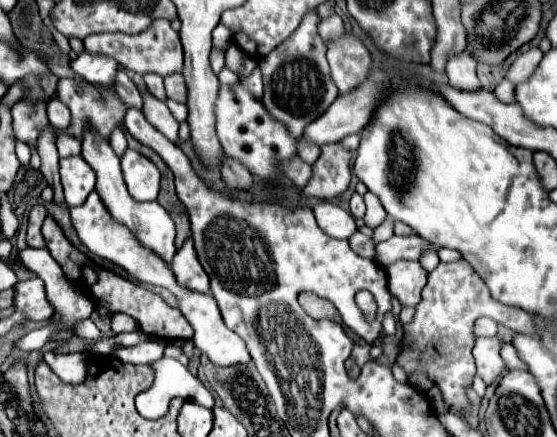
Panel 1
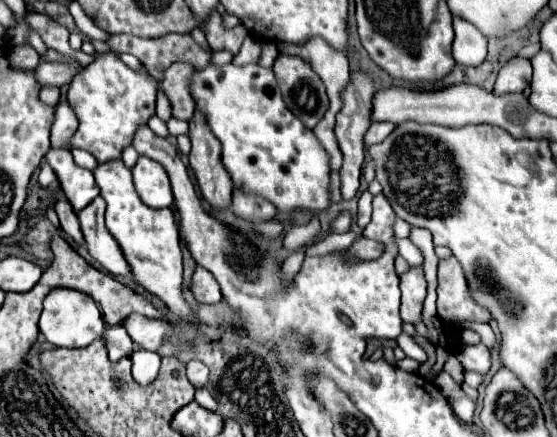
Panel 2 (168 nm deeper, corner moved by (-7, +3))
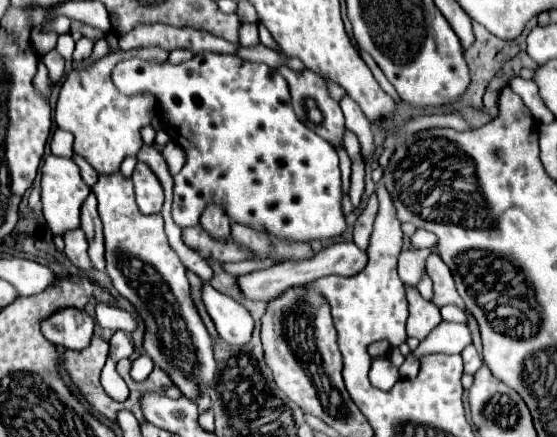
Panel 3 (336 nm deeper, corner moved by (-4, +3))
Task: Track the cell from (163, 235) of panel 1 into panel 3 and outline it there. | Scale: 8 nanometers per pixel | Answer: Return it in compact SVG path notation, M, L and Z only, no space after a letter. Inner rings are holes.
M121 172L99 176L93 186L99 202L99 216L105 228L105 270L113 288L127 298L145 324L143 348L147 356L169 374L173 384L189 400L195 400L205 384L215 376L213 340L191 300L187 268L165 242L161 214L145 216L139 212L133 182ZM139 260L139 262L129 262Z

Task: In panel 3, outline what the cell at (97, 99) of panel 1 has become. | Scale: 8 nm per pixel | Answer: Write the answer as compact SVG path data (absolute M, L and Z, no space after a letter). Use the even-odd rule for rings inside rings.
M159 46L147 48L133 48L133 50L117 50L105 58L95 60L89 68L71 70L65 76L65 82L59 92L57 108L55 108L55 122L61 130L71 130L75 136L75 154L81 154L99 174L115 174L119 172L121 162L127 156L137 156L139 148L143 146L141 128L149 126L155 116L155 100L149 94L137 96L123 96L111 84L111 70L117 62L125 58L139 56L143 60L159 60L165 62L169 52Z

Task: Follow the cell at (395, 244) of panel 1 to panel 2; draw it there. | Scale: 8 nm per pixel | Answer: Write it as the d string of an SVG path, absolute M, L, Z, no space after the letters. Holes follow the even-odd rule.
M360 238L346 252L352 256L358 256L360 260L374 260L374 258L380 258L380 254L384 254L384 244L370 238Z

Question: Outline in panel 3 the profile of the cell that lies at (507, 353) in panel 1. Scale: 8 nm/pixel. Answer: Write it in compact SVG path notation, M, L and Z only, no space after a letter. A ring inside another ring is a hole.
M453 304L443 306L441 308L441 316L443 316L443 320L449 320L449 322L461 322L461 324L465 322L465 312L461 308L453 306Z

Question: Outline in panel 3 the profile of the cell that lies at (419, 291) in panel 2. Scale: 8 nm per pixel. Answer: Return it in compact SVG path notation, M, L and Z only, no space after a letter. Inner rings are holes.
M407 286L407 300L409 300L409 318L407 318L407 336L417 338L423 342L429 332L443 320L439 308L433 302L427 302L415 288Z

